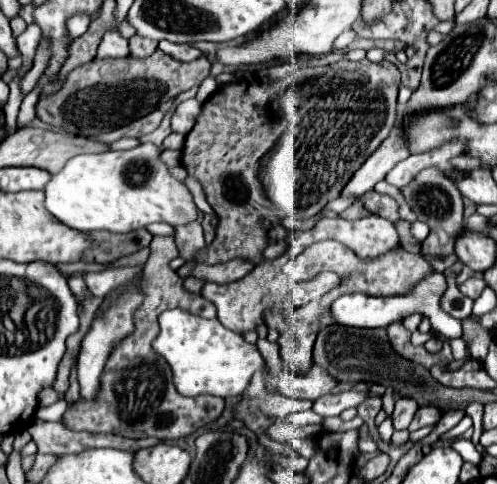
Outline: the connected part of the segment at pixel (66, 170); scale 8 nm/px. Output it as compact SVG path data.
M143 143L131 151L77 155L51 177L45 193L47 211L77 231L129 233L155 221L177 227L197 221L201 213L185 183L175 179L161 161L161 147L153 143Z

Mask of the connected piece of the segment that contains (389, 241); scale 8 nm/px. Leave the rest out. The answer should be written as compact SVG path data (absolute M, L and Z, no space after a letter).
M367 215L359 221L345 221L345 219L321 219L313 229L309 231L301 231L301 233L291 233L289 235L289 247L285 251L287 257L295 257L299 255L305 247L317 243L317 241L323 241L323 239L333 239L333 241L339 241L343 245L347 245L349 249L353 249L361 259L375 259L377 255L381 253L387 253L391 251L393 247L399 245L399 235L397 235L397 229L391 221L387 219L381 219L377 215Z

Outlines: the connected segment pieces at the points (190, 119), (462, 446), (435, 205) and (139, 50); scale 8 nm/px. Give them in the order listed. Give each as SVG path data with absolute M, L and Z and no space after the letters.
M189 99L189 101L179 103L177 111L175 111L173 119L171 119L171 131L187 135L189 129L195 125L199 113L201 113L201 103L197 99Z
M459 437L459 439L455 439L455 441L451 443L451 447L453 447L465 461L469 461L469 463L473 463L473 465L479 465L479 463L481 463L481 453L475 449L475 445L473 445L471 441Z
M437 167L425 169L421 171L415 181L411 181L411 185L405 185L401 189L407 205L411 207L411 211L417 215L419 221L429 225L429 237L421 243L423 253L429 255L449 255L453 253L453 245L457 235L463 229L463 201L461 201L461 193L455 187L455 183Z
M133 35L129 39L129 57L135 57L135 59L145 59L149 55L153 55L157 49L157 43L153 39L145 39L145 37L139 37L139 35Z

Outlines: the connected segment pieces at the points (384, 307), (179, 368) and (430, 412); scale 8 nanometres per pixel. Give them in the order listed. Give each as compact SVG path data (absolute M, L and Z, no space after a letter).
M433 271L431 275L427 275L425 279L417 281L417 285L413 285L407 295L391 295L391 297L369 297L369 295L361 295L361 293L355 293L355 295L343 295L339 297L331 311L333 311L333 317L337 323L341 325L347 325L347 327L365 327L365 329L373 329L373 327L389 327L409 315L423 315L431 321L431 327L435 331L439 331L441 335L445 337L461 337L461 323L457 319L453 319L451 315L447 315L441 305L439 305L439 299L441 295L445 293L447 289L447 283L445 283L445 277L443 273L437 273Z
M167 309L159 315L161 333L155 339L155 351L167 359L173 369L173 383L181 395L217 395L217 397L233 397L241 395L251 375L265 367L265 359L261 357L255 345L249 345L239 333L223 327L217 319L203 319L191 315L183 309Z
M421 407L421 409L417 409L417 413L409 425L409 431L417 431L421 427L435 425L439 419L441 419L441 411L437 407Z

